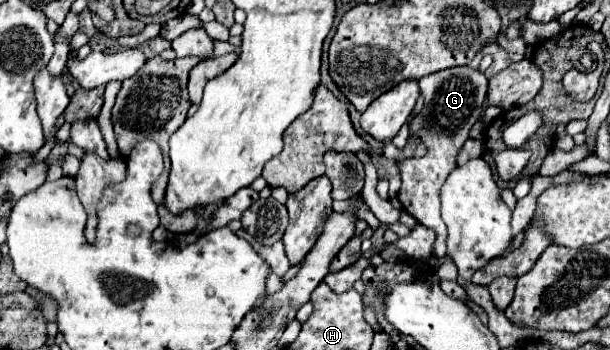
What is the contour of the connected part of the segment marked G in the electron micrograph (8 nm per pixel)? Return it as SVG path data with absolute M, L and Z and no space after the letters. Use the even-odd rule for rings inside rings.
M461 66L461 68L451 68L451 70L443 70L439 74L421 78L419 88L421 88L421 96L423 96L423 110L421 110L421 114L415 114L409 120L409 134L417 136L421 140L421 144L425 144L427 152L421 158L399 158L395 162L399 168L399 176L403 180L397 198L407 214L411 214L419 224L435 230L437 242L433 244L433 256L443 258L447 254L445 252L447 228L443 226L443 220L439 214L439 206L441 206L439 190L441 190L445 178L457 166L457 154L463 148L465 140L469 138L473 124L479 118L483 118L483 106L485 106L485 96L487 96L487 78L479 70Z

